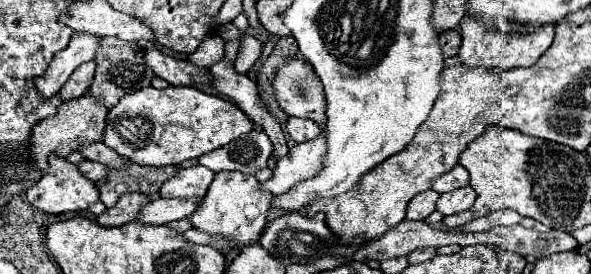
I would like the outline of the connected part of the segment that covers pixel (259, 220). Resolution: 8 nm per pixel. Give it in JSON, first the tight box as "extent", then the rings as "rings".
{"extent":[187,172,271,256],"rings":[[[217,172],[209,192],[197,206],[197,210],[187,218],[193,228],[217,236],[229,244],[229,248],[221,248],[221,254],[227,256],[231,250],[241,248],[251,242],[259,242],[261,232],[267,224],[271,194],[261,190],[255,176],[245,172]]]}

